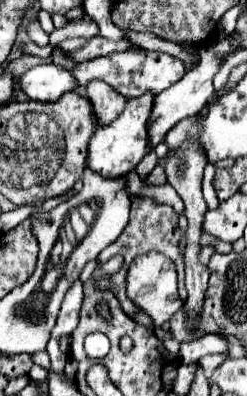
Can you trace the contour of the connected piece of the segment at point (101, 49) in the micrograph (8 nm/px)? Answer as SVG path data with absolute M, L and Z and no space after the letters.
M95 36L93 40L89 40L89 44L83 48L83 50L77 50L77 52L64 51L64 54L73 59L76 63L81 63L83 60L91 60L95 56L105 56L109 52L117 52L117 50L127 50L131 48L133 44L129 40L107 40L103 36Z

